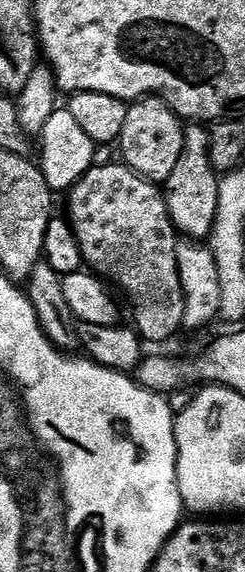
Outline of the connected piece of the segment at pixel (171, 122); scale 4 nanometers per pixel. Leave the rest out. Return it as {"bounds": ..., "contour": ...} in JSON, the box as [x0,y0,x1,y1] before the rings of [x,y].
{"bounds":[117,96,184,184],"contour":[[[144,96],[128,105],[125,128],[121,128],[117,149],[123,153],[122,161],[132,172],[148,182],[165,184],[169,176],[173,176],[177,160],[181,160],[184,129],[179,115],[172,112],[162,98]]]}

